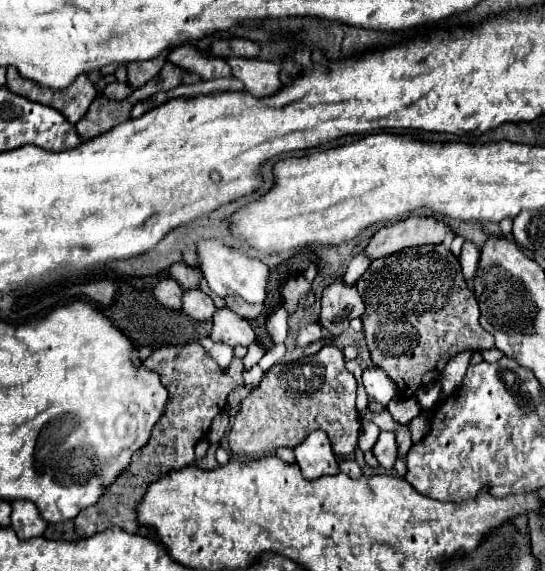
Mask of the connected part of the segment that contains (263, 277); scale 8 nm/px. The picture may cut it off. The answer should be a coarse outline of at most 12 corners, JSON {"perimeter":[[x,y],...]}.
{"perimeter":[[199,241],[201,273],[219,297],[267,297],[269,267],[223,241]]}

